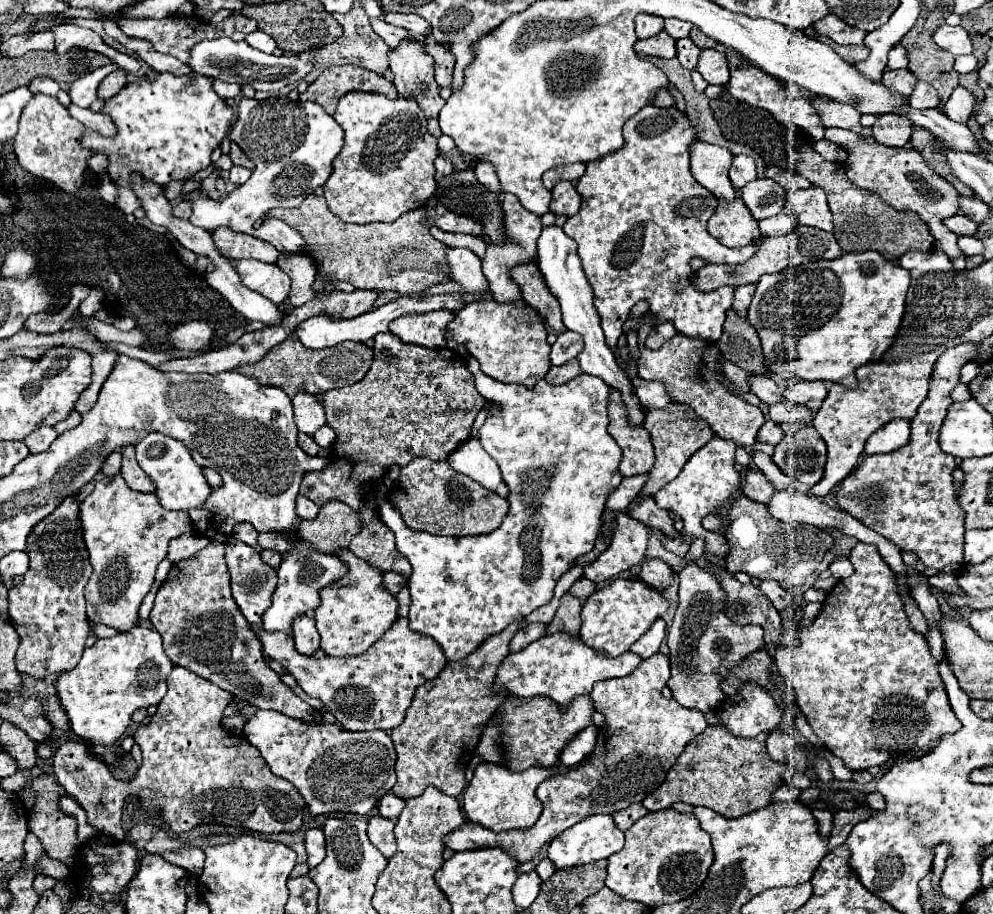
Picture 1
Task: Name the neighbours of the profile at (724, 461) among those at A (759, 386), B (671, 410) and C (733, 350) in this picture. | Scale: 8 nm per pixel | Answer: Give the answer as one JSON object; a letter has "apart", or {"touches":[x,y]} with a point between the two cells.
{"A":"apart","B":{"touches":[682,467]},"C":"apart"}

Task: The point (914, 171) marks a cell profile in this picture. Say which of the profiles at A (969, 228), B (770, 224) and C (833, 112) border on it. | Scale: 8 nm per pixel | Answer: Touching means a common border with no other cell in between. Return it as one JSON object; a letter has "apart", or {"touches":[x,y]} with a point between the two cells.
{"A":{"touches":[947,226]},"B":"apart","C":{"touches":[849,130]}}

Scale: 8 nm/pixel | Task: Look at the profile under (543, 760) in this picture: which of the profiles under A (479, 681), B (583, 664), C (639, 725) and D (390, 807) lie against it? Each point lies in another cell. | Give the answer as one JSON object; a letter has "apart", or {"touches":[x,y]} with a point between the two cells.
{"A":{"touches":[500,705]},"B":{"touches":[549,698]},"C":{"touches":[592,702]},"D":"apart"}

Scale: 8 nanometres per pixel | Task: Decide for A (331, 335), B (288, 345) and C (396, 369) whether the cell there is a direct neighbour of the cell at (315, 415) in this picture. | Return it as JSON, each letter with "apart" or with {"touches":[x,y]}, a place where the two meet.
{"A":"apart","B":{"touches":[306,392]},"C":{"touches":[324,411]}}

